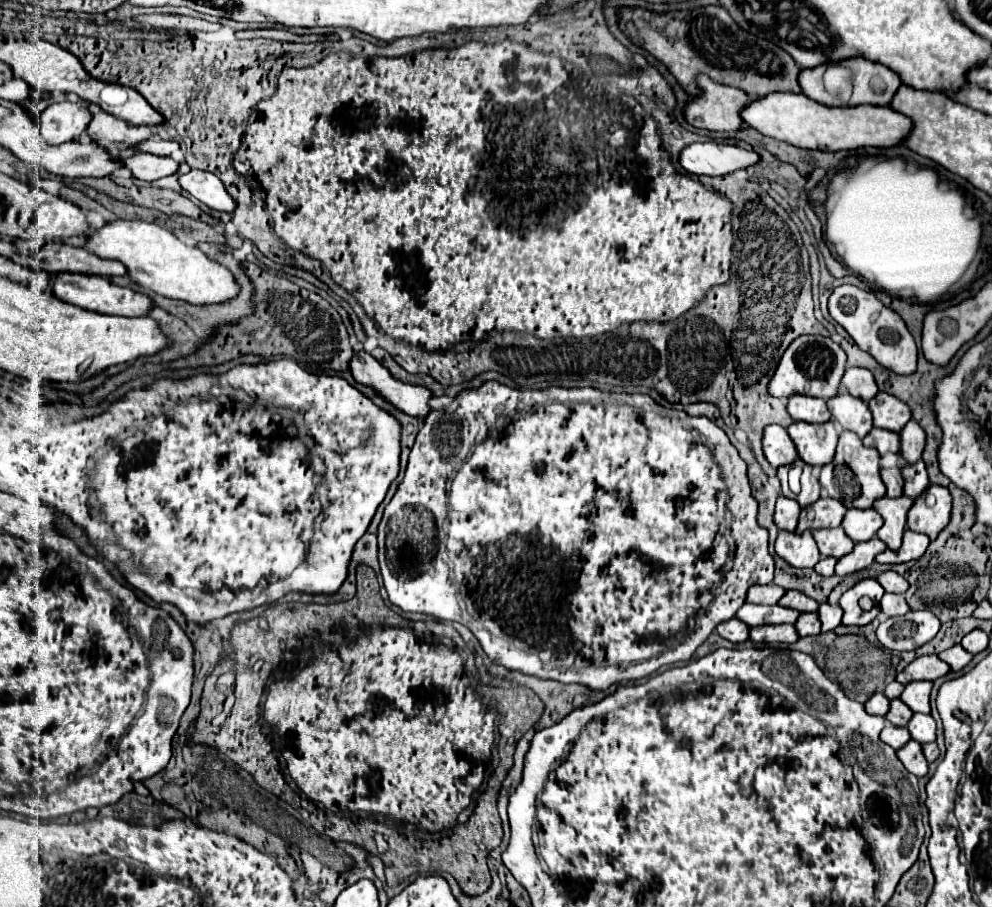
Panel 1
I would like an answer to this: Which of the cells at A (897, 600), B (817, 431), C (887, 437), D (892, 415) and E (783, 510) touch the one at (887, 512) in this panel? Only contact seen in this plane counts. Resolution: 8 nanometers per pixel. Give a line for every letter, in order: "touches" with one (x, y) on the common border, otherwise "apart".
A: apart
B: apart
C: apart
D: apart
E: apart

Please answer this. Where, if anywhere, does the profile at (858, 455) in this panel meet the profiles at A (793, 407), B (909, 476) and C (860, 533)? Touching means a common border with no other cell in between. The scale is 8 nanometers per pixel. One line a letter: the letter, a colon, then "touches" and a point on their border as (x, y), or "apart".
A: apart
B: apart
C: touches (859, 508)

